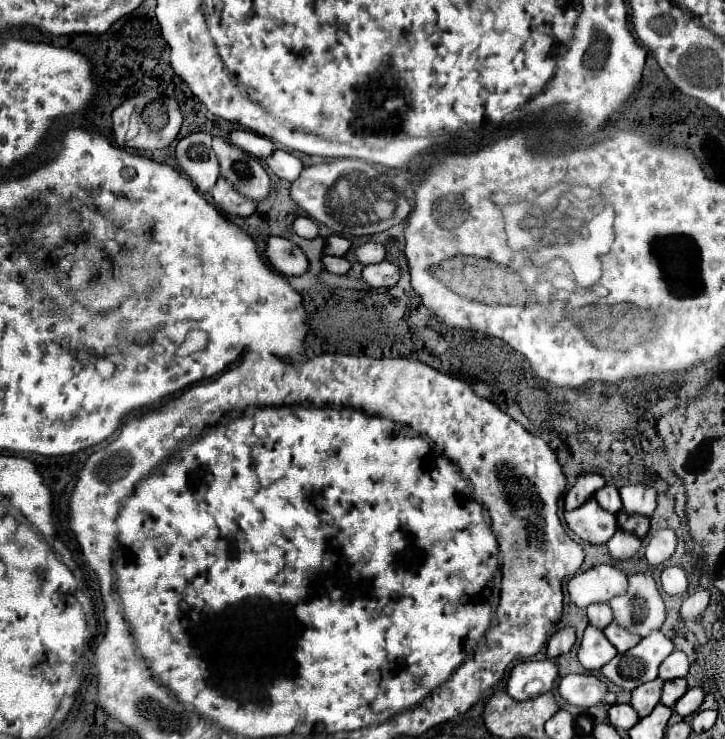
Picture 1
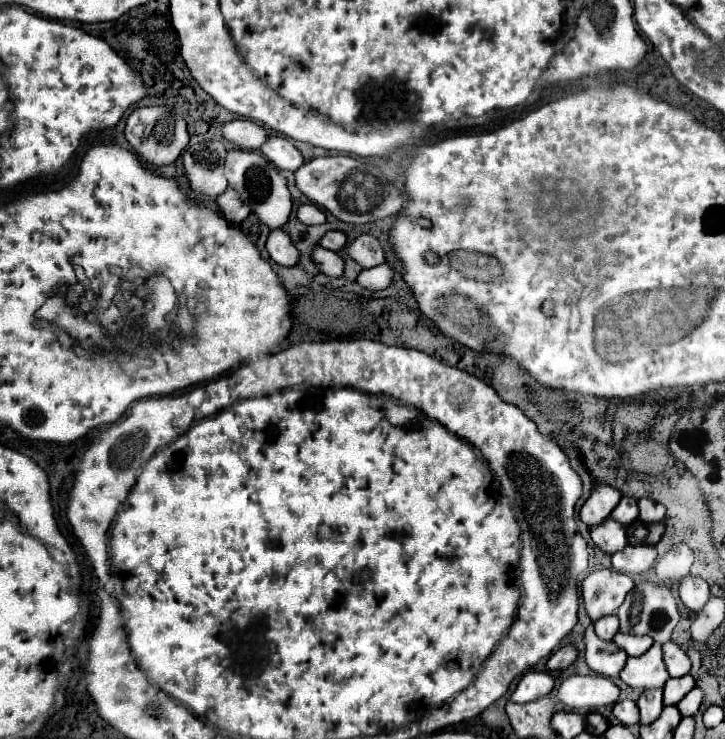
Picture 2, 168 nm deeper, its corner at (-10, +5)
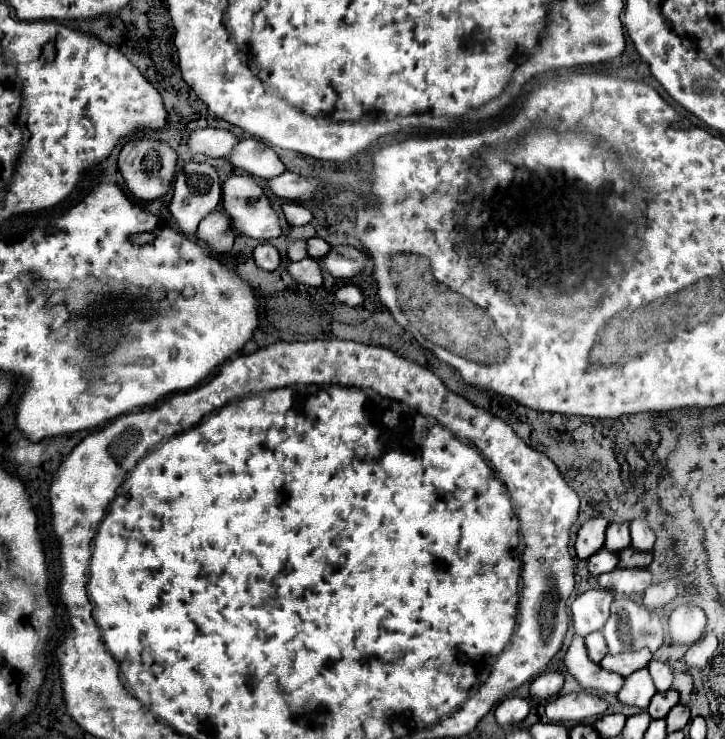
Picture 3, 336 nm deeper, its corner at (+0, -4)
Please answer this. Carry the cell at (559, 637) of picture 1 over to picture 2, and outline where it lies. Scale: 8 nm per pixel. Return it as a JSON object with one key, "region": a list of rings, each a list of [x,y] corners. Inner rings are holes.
{"region":[[[567,644],[563,648],[559,648],[555,654],[551,654],[549,662],[547,662],[547,668],[549,670],[563,670],[567,666],[571,666],[577,658],[577,646],[575,644]]]}

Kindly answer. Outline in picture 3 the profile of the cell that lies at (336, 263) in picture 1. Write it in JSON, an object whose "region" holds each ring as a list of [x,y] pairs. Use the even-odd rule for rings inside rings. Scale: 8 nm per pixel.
{"region":[[[305,257],[303,261],[297,261],[297,263],[291,263],[289,265],[289,275],[297,281],[297,283],[303,283],[303,285],[309,285],[309,287],[319,287],[323,283],[323,273],[321,273],[321,267],[315,259],[311,257]]]}

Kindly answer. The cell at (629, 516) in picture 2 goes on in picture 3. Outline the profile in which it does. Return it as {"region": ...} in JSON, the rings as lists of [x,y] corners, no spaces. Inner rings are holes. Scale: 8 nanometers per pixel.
{"region":[[[611,523],[607,527],[607,541],[605,549],[611,553],[619,553],[621,549],[627,549],[631,545],[631,535],[629,535],[629,523]]]}

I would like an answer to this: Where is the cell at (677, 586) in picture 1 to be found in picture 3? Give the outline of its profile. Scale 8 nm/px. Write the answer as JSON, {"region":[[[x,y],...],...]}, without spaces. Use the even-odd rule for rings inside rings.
{"region":[[[687,603],[671,611],[667,633],[669,633],[669,639],[677,645],[693,645],[701,639],[705,625],[707,625],[707,619],[703,609],[697,607],[695,603]]]}

